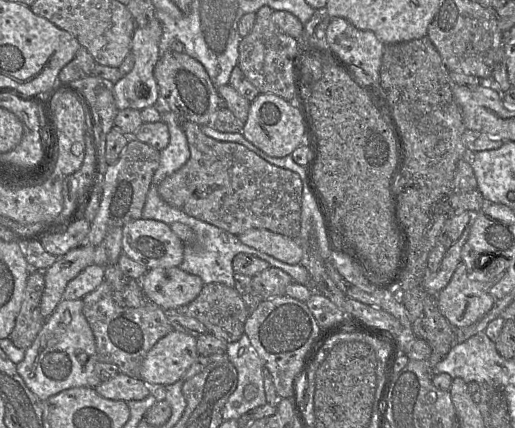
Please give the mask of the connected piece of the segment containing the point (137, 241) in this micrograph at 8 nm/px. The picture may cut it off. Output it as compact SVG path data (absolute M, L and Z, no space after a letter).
M140 218L122 227L122 253L144 265L147 270L179 267L184 257L184 244L169 225L157 220Z

